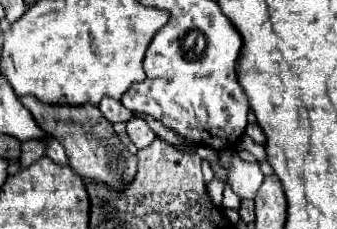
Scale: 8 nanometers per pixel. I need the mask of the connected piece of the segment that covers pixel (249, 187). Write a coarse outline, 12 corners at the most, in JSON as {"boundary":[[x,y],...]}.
{"boundary":[[199,146],[201,158],[229,166],[233,192],[255,198],[265,178],[257,162],[243,162],[235,150],[213,152]]}

